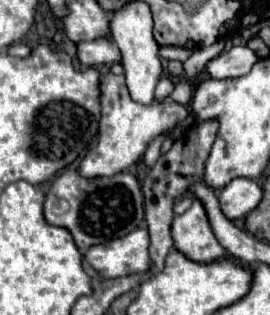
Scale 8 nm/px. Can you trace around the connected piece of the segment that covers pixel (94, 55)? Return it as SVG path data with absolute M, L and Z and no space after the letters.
M98 38L92 42L80 42L76 52L80 64L84 66L100 66L120 62L120 50L110 38Z

